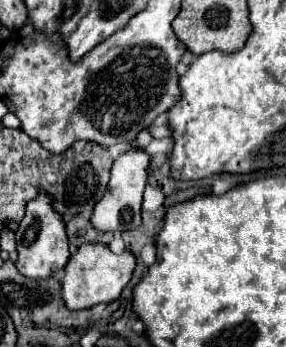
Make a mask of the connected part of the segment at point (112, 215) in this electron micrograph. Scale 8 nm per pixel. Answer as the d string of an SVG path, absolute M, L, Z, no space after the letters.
M129 148L115 160L111 168L107 194L97 202L91 216L91 222L97 230L125 232L125 230L135 230L141 224L141 204L143 204L143 190L149 178L149 166L151 166L151 156L143 148Z

